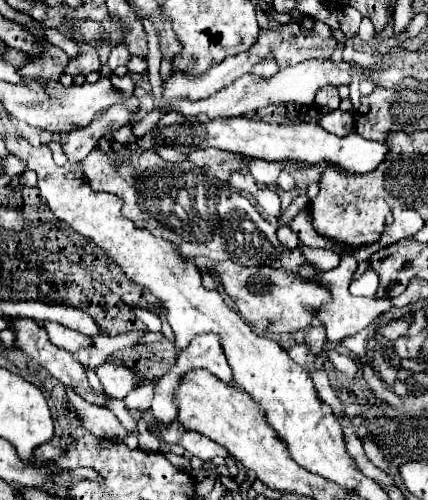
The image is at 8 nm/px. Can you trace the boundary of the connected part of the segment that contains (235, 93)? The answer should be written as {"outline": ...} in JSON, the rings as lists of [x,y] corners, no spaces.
{"outline":[[[300,61],[300,65],[292,65],[288,69],[280,69],[272,77],[258,77],[258,75],[244,75],[232,85],[220,89],[208,99],[198,99],[198,101],[188,101],[188,99],[172,99],[172,111],[180,111],[184,117],[196,117],[196,115],[206,115],[210,119],[218,117],[238,117],[246,115],[248,111],[262,109],[266,105],[280,105],[280,103],[292,103],[298,107],[308,107],[314,103],[314,97],[320,89],[326,87],[342,87],[350,85],[352,75],[350,75],[350,63],[346,61]]]}

